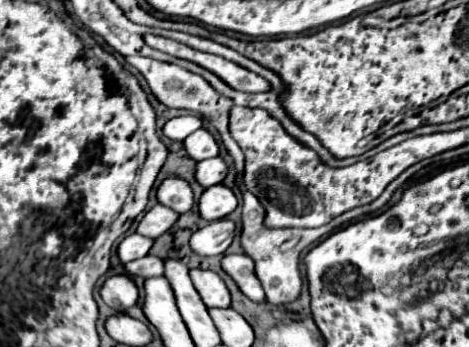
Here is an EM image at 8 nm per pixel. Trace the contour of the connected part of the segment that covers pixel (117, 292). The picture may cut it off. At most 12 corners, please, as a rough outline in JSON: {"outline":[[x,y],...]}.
{"outline":[[112,275],[100,297],[124,313],[138,301],[130,275]]}

